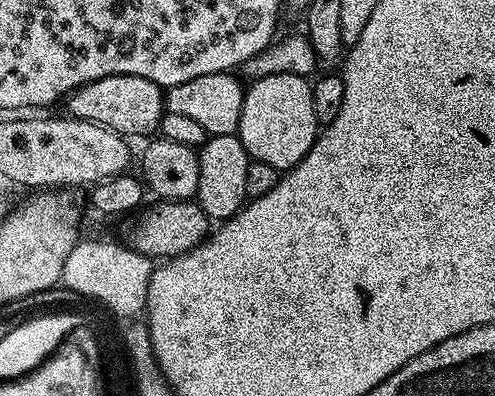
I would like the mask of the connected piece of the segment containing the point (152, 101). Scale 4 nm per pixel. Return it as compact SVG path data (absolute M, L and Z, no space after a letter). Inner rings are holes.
M120 74L88 82L65 97L64 105L75 120L87 120L110 128L123 138L146 136L159 131L164 115L164 89L148 78L132 74ZM149 132L154 132L150 133Z

